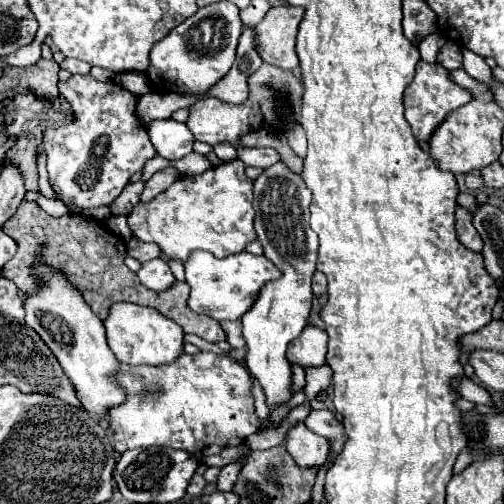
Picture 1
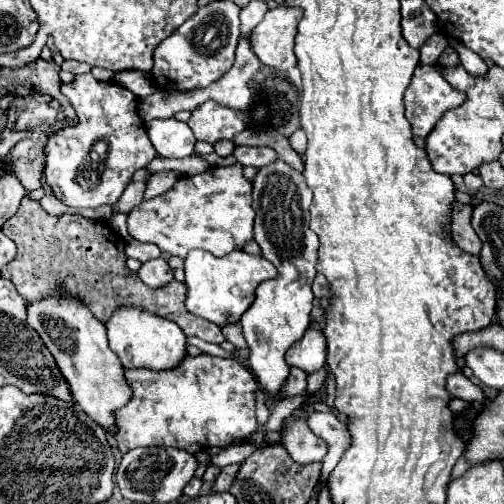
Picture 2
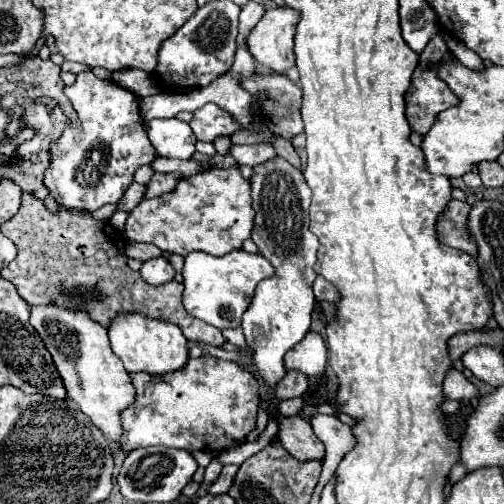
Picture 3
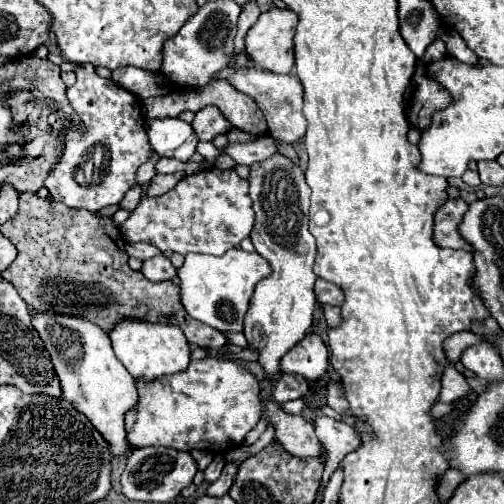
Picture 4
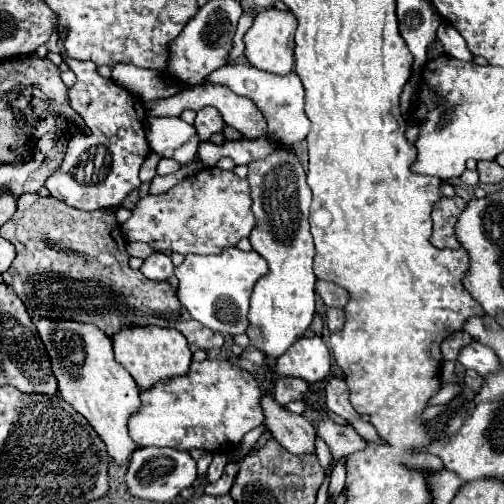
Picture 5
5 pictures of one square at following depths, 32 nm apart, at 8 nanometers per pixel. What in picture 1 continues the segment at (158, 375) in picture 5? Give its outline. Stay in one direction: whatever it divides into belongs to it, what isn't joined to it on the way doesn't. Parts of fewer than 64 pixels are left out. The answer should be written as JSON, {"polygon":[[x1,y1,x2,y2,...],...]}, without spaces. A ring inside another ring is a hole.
{"polygon":[[118,302,110,308,110,316,104,320,104,326,106,326,106,336,108,336,108,346,122,364,164,366,178,360,184,352,182,328,176,322,160,316,152,308]]}

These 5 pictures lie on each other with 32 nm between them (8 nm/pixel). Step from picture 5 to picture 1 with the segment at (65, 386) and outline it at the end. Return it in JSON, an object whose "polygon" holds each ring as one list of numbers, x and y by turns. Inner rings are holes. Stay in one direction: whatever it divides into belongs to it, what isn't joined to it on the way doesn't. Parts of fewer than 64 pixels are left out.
{"polygon":[[36,264,36,268,40,276,48,278,48,284,38,294,24,298,26,324,32,330,36,330,44,340,44,344,52,350,64,374,72,382,82,408,92,418,110,424,110,414,108,414,110,408,124,404,128,396,124,388,116,382,116,370,120,368,120,362,116,360,114,352,108,348,104,324,88,308,84,298,70,284,66,284,60,272,52,272,42,264]]}

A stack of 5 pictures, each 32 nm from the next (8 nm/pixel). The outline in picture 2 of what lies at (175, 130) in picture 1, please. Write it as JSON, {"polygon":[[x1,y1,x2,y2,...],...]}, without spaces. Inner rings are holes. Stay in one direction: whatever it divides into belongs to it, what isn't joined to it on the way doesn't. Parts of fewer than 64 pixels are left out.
{"polygon":[[176,118,152,120,146,124,146,130,158,156,186,158,194,154,196,138,192,136,192,130,186,122,180,122]]}

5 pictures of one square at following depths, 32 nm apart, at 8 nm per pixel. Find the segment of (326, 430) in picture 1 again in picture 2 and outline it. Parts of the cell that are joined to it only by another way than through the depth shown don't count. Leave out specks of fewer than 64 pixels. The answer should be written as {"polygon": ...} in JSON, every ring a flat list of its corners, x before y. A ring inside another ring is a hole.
{"polygon":[[314,412,308,416,306,422,328,444,328,454,322,462,322,476,320,476,320,482,324,486,332,474,332,468,336,468,342,452,346,452,350,446,350,432,348,426,340,422,334,412]]}

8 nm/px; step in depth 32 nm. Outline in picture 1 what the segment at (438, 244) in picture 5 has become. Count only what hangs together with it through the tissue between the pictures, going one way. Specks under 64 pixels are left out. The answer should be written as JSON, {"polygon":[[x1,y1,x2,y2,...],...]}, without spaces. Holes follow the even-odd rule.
{"polygon":[[456,206,456,236,464,248,468,248,472,252,480,252,482,240,480,240,476,228,472,226,470,210,464,206]]}

